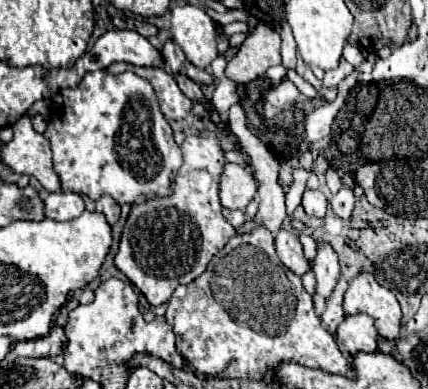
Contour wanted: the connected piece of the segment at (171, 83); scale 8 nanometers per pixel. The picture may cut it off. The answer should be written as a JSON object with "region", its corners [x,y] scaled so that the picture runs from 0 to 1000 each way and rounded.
{"region":[[[262,162],[252,177],[252,188],[262,193],[276,193],[276,188],[290,188],[290,183],[308,183],[318,193],[327,193],[332,203],[350,208],[360,234],[364,234],[364,249],[369,249],[369,265],[374,265],[374,285],[383,290],[383,301],[397,311],[425,311],[444,296],[449,285],[449,260],[421,234],[411,203],[374,177],[374,172],[313,172],[304,162]]]}

